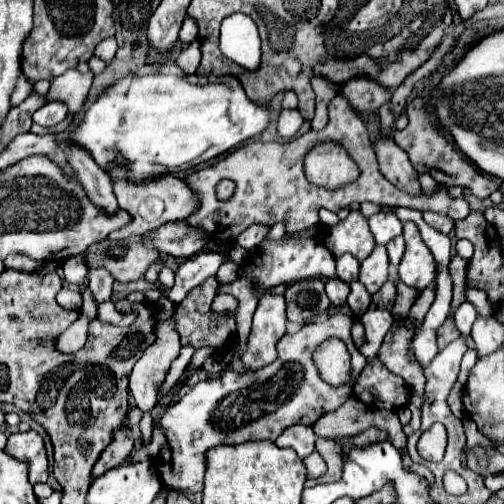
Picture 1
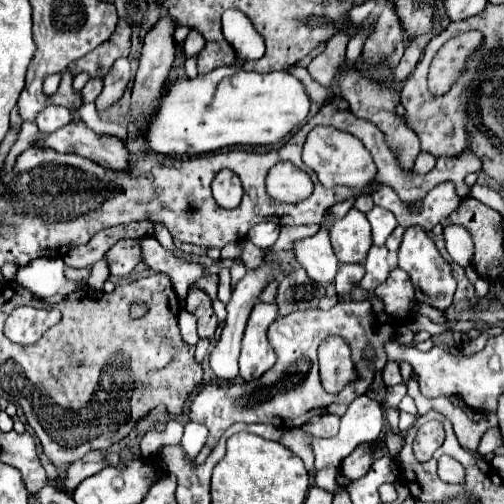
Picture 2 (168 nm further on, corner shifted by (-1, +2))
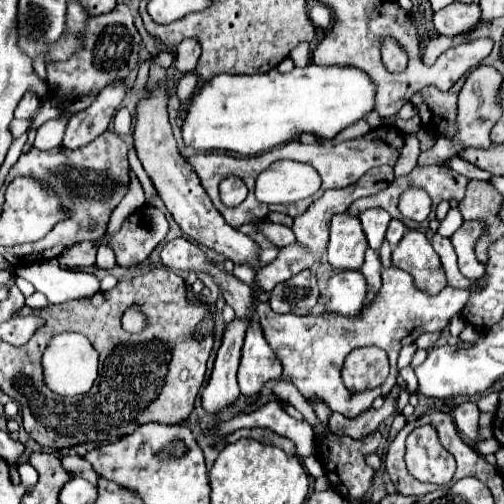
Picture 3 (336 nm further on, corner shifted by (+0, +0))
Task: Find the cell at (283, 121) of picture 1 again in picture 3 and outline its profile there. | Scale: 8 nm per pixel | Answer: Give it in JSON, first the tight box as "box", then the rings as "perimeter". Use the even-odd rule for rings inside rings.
{"box":[184,65,376,155],"perimeter":[[[314,65],[280,73],[216,75],[190,101],[184,119],[184,143],[202,151],[232,151],[260,155],[296,139],[300,133],[332,139],[374,111],[376,85],[368,73],[352,65]]]}

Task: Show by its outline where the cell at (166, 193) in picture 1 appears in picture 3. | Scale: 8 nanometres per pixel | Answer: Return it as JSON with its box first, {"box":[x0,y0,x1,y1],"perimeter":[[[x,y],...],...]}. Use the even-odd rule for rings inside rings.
{"box":[62,81,124,149],"perimeter":[[[124,81],[106,85],[106,89],[96,95],[94,103],[86,111],[80,111],[72,117],[72,121],[66,127],[66,137],[62,145],[68,149],[78,149],[102,135],[108,129],[110,119],[116,115],[116,109],[120,107],[124,95]]]}

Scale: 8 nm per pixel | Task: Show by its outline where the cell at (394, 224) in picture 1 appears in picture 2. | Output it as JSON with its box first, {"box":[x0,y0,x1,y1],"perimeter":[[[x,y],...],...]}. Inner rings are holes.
{"box":[367,207,397,245],"perimeter":[[[373,207],[367,213],[367,219],[373,227],[373,245],[383,245],[387,241],[387,237],[391,235],[391,231],[397,227],[395,215],[381,207]]]}

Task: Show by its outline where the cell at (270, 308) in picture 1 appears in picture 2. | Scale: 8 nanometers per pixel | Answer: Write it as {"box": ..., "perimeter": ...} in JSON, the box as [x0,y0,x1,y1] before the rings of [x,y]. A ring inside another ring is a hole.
{"box":[239,303,277,381],"perimeter":[[[257,303],[253,307],[239,355],[239,375],[243,377],[243,381],[253,381],[275,365],[277,355],[267,339],[267,329],[275,319],[277,303]]]}

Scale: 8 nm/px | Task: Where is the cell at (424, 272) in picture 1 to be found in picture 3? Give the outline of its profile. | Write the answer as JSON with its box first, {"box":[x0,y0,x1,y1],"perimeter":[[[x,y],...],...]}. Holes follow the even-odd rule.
{"box":[392,231,446,295],"perimeter":[[[406,231],[402,241],[392,249],[392,263],[416,279],[418,289],[436,295],[446,287],[446,273],[438,253],[422,231]]]}

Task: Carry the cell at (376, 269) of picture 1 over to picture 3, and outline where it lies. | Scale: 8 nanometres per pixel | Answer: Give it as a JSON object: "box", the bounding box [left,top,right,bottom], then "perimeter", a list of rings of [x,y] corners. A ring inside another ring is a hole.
{"box":[360,249,382,293],"perimeter":[[[366,249],[366,261],[360,269],[366,277],[366,283],[368,283],[368,291],[372,293],[378,293],[380,287],[382,287],[382,279],[380,279],[380,273],[382,273],[382,265],[380,265],[380,257],[374,249]]]}

